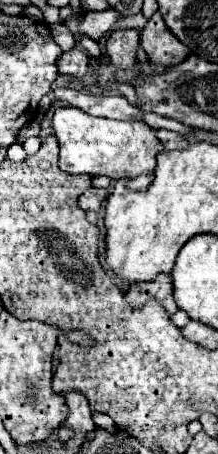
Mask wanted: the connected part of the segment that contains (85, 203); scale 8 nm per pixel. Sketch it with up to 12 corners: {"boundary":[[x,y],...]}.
{"boundary":[[89,188],[79,196],[83,210],[99,210],[105,190]]}

